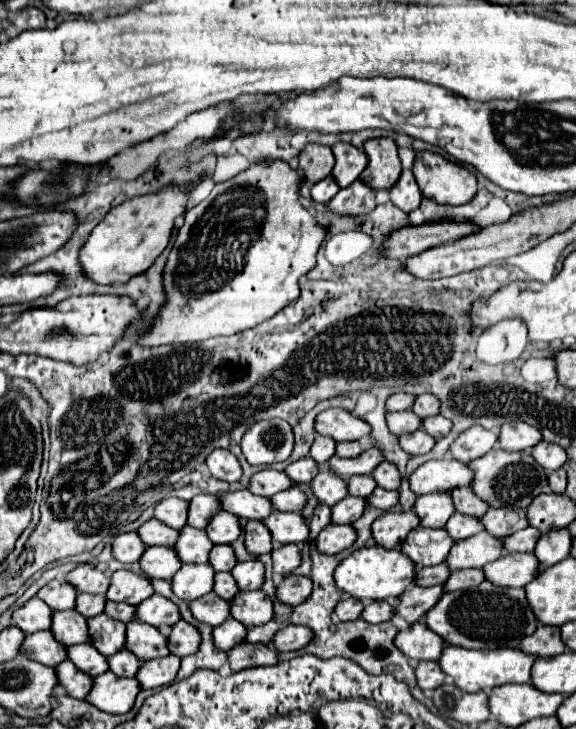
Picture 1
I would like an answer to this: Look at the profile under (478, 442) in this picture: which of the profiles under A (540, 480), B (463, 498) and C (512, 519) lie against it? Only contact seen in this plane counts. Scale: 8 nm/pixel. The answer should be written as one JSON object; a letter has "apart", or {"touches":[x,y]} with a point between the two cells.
{"A":{"touches":[482,455]},"B":"apart","C":"apart"}

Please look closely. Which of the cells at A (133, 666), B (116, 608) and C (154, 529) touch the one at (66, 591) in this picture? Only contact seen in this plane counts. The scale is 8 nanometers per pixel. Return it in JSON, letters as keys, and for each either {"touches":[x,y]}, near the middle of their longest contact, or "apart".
{"A":"apart","B":"apart","C":"apart"}

